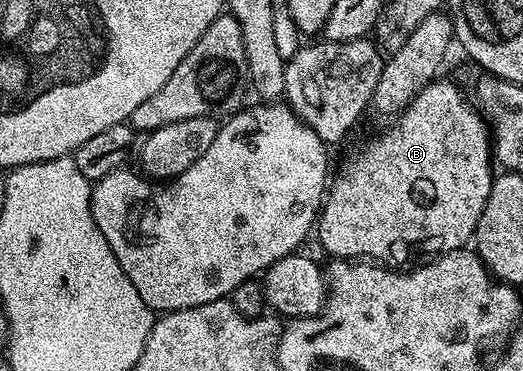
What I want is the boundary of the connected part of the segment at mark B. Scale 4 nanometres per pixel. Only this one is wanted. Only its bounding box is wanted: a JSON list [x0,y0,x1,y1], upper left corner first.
[315,78,495,265]

